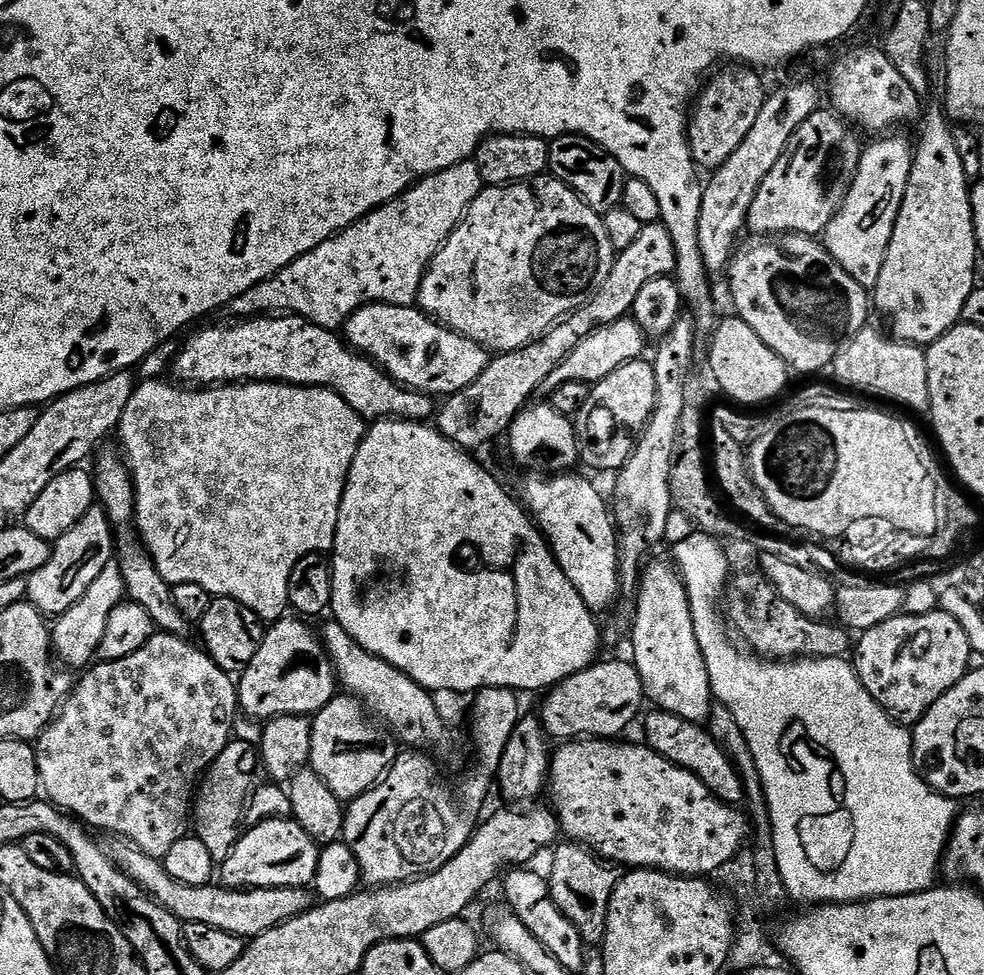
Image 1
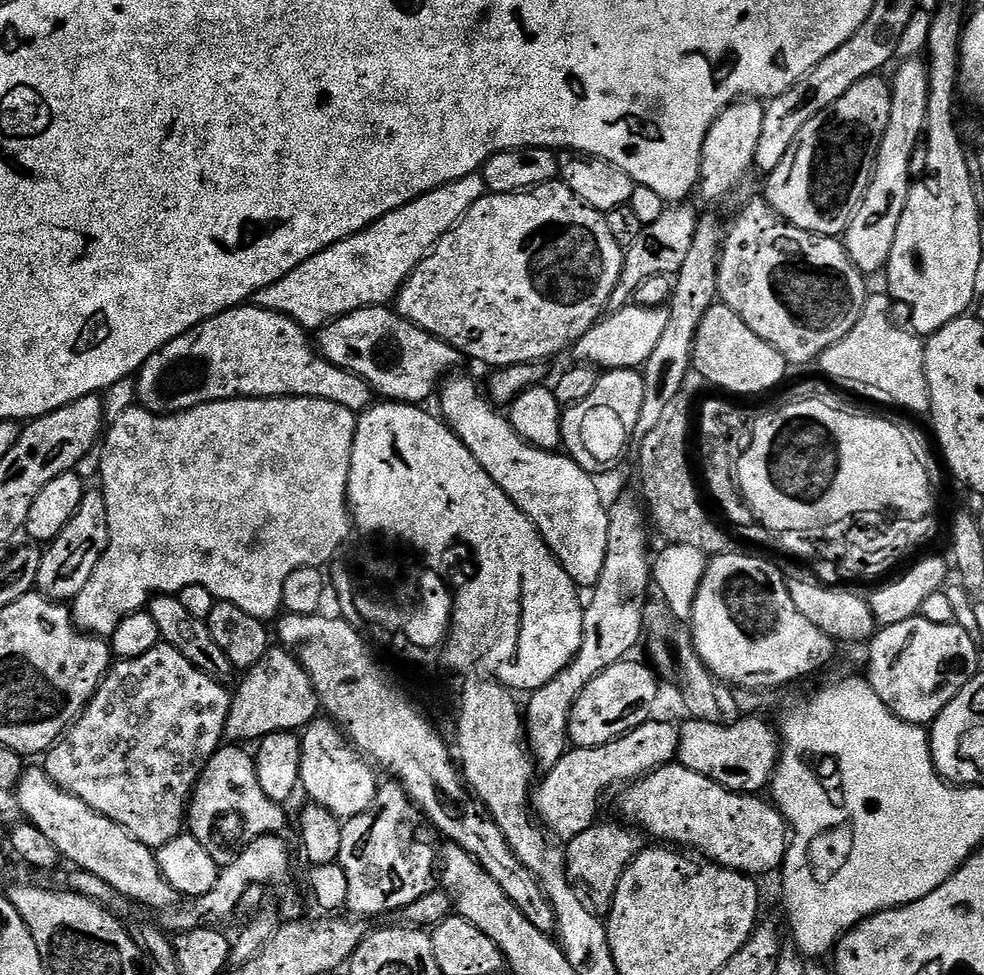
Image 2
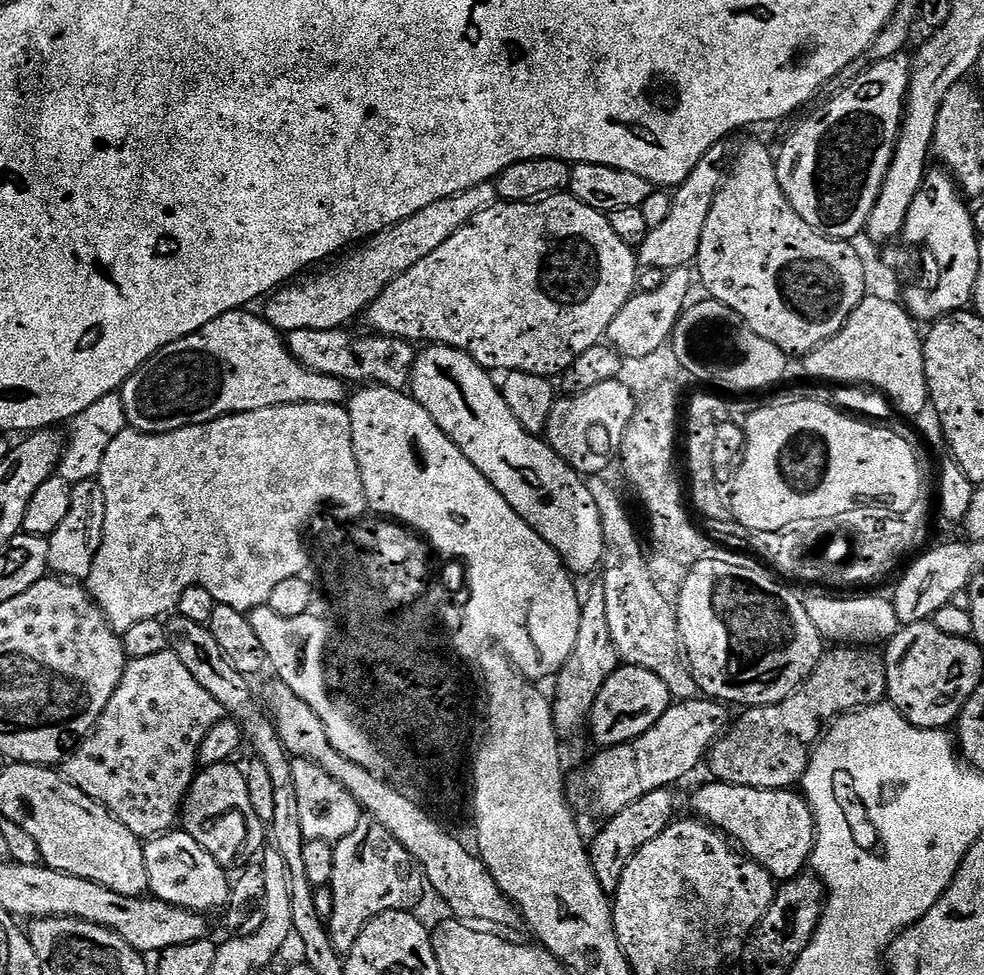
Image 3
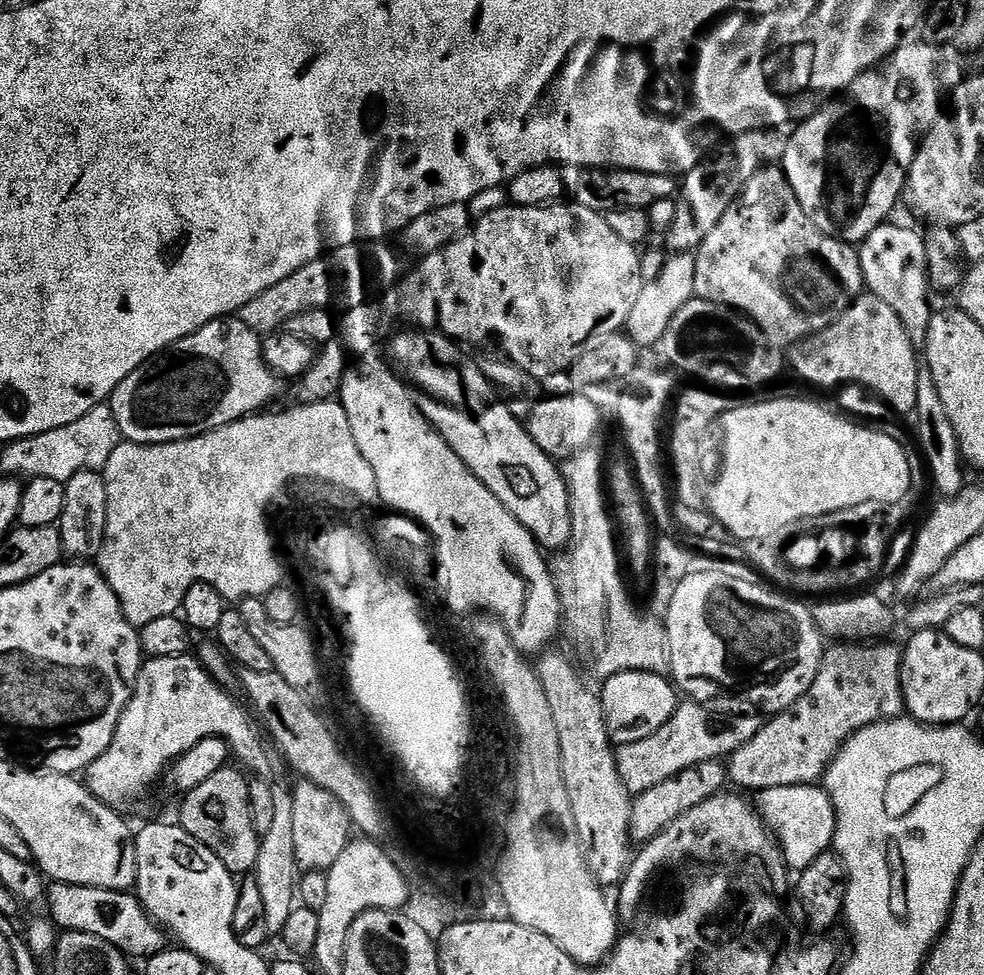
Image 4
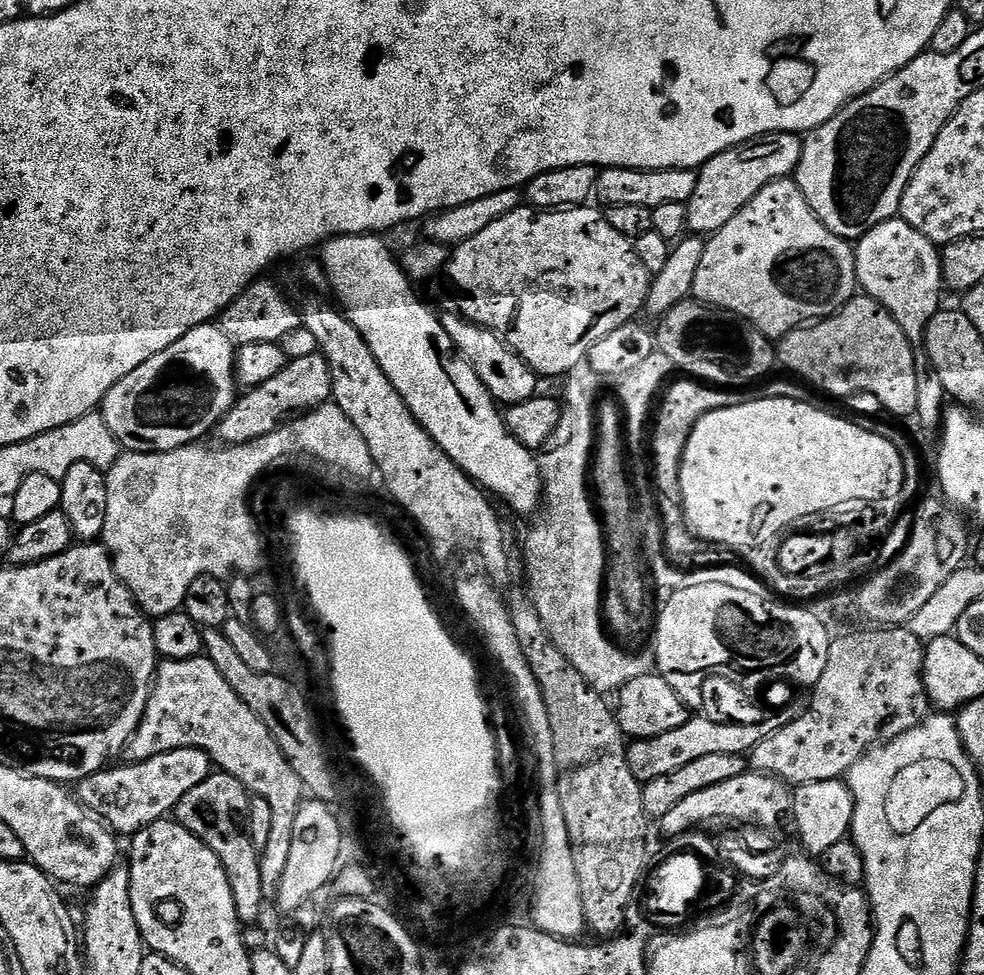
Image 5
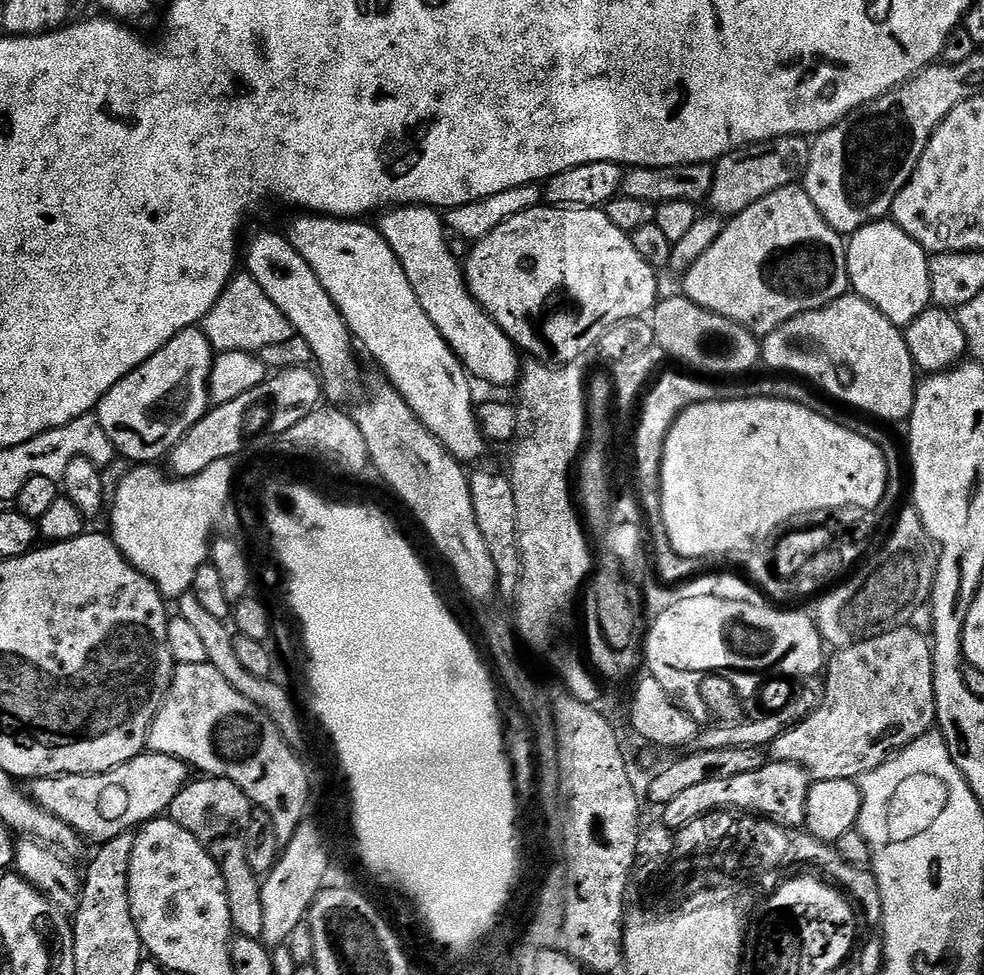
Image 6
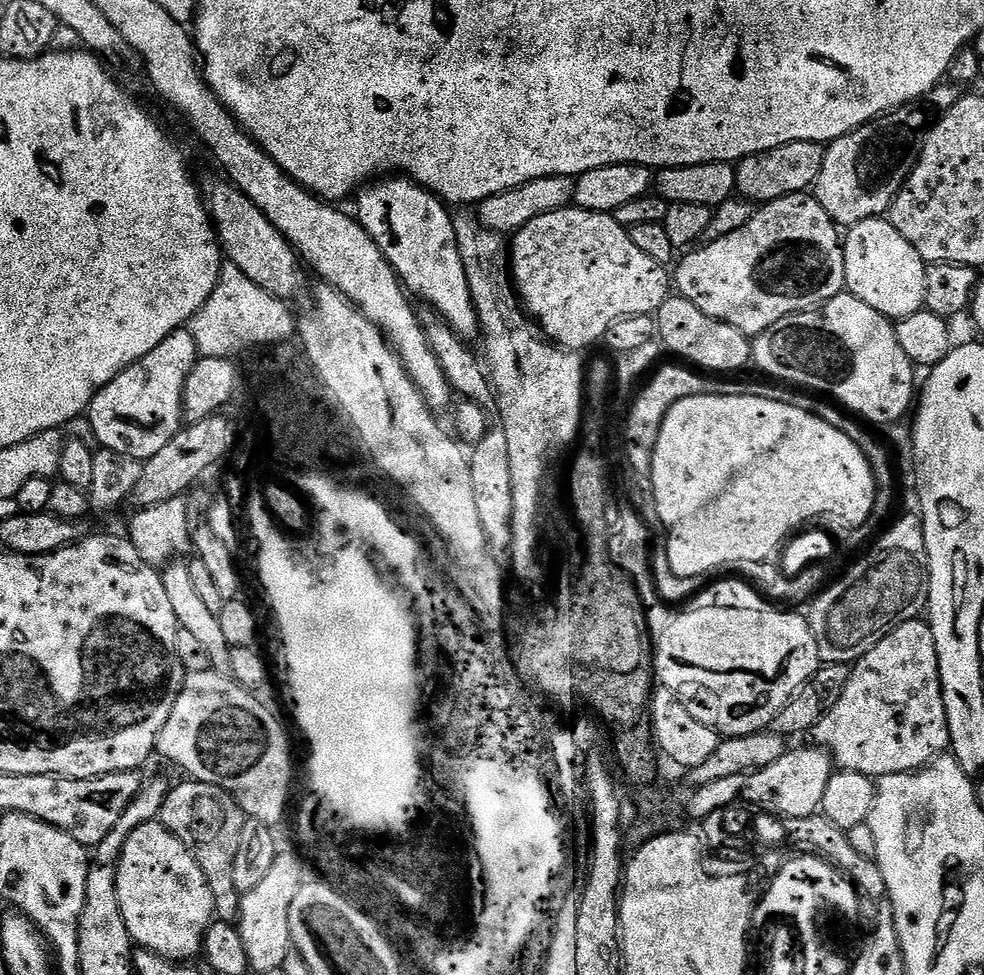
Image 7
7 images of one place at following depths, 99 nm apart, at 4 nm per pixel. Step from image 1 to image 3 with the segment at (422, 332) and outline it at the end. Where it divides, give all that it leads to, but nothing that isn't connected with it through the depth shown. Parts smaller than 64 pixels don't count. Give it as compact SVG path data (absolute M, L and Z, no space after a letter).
M347 327L335 328L334 330L310 330L307 328L306 330L294 330L293 332L287 333L286 343L288 349L290 350L290 354L302 364L302 366L306 366L310 370L314 370L318 374L326 374L327 376L337 376L340 380L345 382L353 382L352 380L364 380L360 382L371 382L373 385L382 387L382 388L399 388L403 389L405 385L409 383L410 373L412 370L412 364L416 360L416 352L414 351L413 345L406 340L399 340L398 338L394 338L393 336L381 336L379 334L367 334L368 336L355 336L354 333L348 332L349 329Z

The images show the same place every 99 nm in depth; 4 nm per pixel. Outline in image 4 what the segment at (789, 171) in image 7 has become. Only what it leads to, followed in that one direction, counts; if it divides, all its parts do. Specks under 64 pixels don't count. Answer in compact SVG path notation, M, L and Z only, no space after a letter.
M767 128L741 132L739 136L725 139L719 146L713 147L701 163L683 173L682 183L675 197L674 222L666 234L666 240L673 253L695 253L706 238L706 234L710 234L710 230L714 230L714 226L722 222L722 214L730 210L730 206L739 198L746 182L750 182L750 178L758 170L779 165L783 161L788 142L785 133L782 133L783 131Z

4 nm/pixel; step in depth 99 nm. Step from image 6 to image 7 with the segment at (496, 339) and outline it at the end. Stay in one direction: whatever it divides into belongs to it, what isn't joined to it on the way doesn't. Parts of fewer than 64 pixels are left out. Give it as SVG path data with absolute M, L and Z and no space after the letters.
M408 178L381 179L379 182L365 187L355 197L355 200L354 215L356 219L366 230L366 234L370 234L370 238L374 238L378 250L382 250L382 254L388 259L393 270L396 271L396 275L399 276L405 289L413 297L421 296L426 303L432 304L433 310L440 315L437 317L443 323L448 324L453 334L459 336L461 340L472 342L475 336L477 339L481 335L480 319L470 294L470 282L466 282L466 270L462 266L462 254L458 254L456 222L453 213L448 213L450 211L449 205L440 197L435 196L433 192L429 192L427 188L423 188Z

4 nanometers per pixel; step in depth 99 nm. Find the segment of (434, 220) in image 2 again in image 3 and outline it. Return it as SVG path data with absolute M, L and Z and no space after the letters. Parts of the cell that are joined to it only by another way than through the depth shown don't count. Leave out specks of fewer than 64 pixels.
M492 182L479 184L465 192L454 194L450 198L442 198L438 202L434 202L434 206L426 206L426 210L418 210L418 214L382 230L367 242L361 243L359 247L352 250L357 250L357 252L349 251L347 255L340 258L345 258L345 260L337 259L335 261L337 264L333 268L328 268L325 272L310 277L309 280L300 278L295 282L283 285L263 301L265 304L262 315L268 324L274 326L281 334L307 328L310 330L334 330L345 327L349 323L347 320L352 320L359 312L361 315L367 310L378 298L378 294L382 294L382 290L386 290L386 286L390 282L394 282L403 272L410 270L410 266L422 262L422 258L426 258L426 254L434 254L434 250L438 250L438 246L442 246L442 242L446 242L446 238L450 238L450 234L454 234L464 224L471 222L479 212L497 203L497 200L496 186Z

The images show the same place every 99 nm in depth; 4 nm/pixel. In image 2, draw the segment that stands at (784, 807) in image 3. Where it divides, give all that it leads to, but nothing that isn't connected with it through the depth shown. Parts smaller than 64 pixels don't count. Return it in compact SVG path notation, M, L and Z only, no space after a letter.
M679 762L663 764L655 772L627 785L628 793L624 796L620 808L624 811L623 819L629 825L638 826L639 831L652 836L653 841L667 842L684 850L691 850L705 860L713 860L723 868L735 872L743 872L745 876L761 878L767 872L783 869L784 856L788 853L790 829L788 821L780 813L775 803L769 802L763 795L747 792L732 792L726 786L706 778L702 774L694 774L686 765Z

